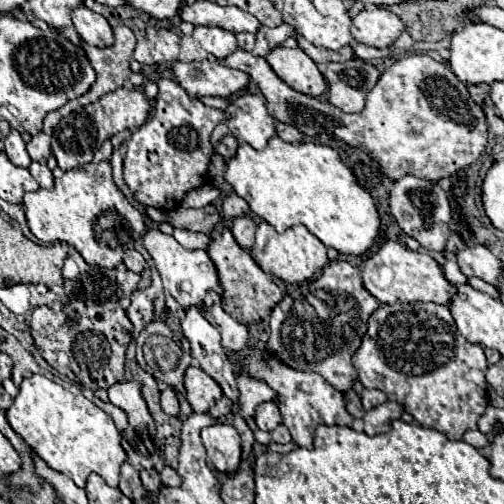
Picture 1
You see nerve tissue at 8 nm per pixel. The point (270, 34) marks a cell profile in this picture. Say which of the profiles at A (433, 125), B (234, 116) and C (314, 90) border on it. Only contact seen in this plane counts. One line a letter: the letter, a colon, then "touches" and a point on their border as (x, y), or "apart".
A: touches (257, 55)
B: apart
C: touches (271, 50)

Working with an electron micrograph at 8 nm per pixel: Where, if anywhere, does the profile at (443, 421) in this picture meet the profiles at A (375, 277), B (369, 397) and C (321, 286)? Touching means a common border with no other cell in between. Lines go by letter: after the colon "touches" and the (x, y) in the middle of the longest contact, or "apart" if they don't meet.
A: touches (415, 302)
B: touches (379, 390)
C: touches (361, 341)

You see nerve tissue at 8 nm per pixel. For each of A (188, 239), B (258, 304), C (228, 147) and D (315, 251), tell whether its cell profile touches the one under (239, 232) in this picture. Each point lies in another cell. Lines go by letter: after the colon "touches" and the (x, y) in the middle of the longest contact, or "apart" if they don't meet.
A: apart
B: touches (236, 240)
C: apart
D: touches (254, 235)

